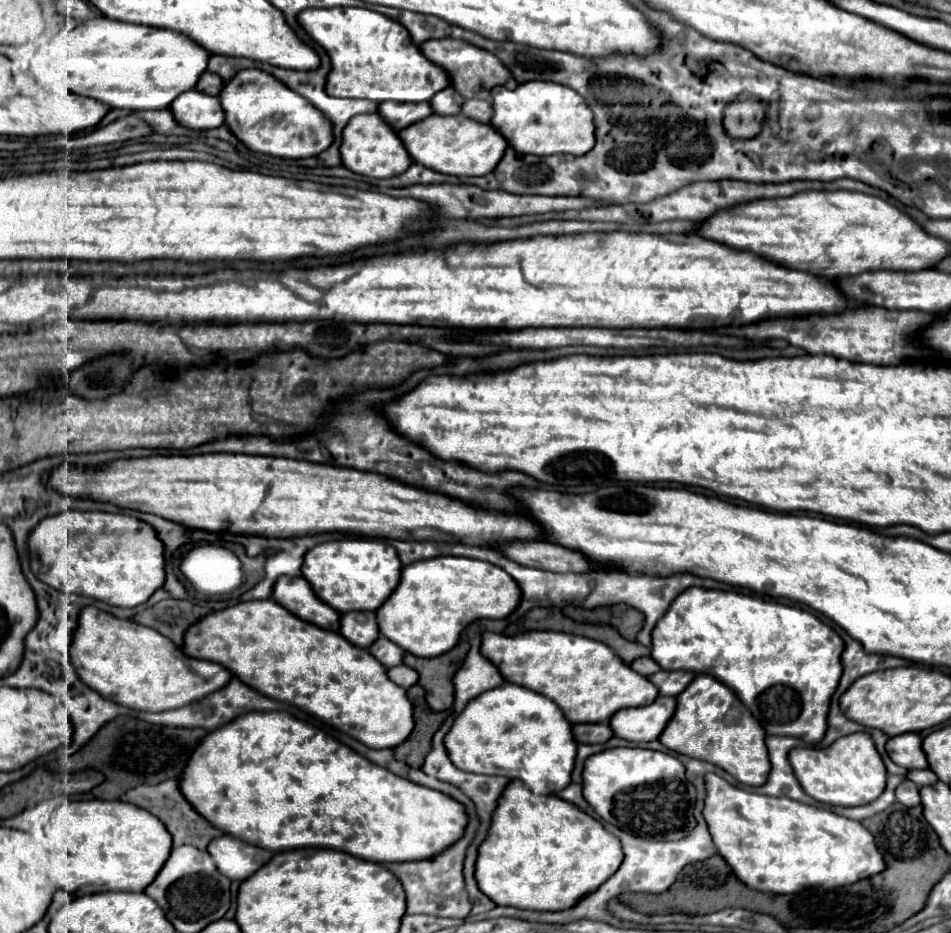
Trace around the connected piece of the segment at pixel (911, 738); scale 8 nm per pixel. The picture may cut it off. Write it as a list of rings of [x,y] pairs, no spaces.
[[[903,733],[903,737],[891,737],[885,745],[893,763],[905,769],[927,769],[927,759],[921,749],[921,737],[917,733]]]

